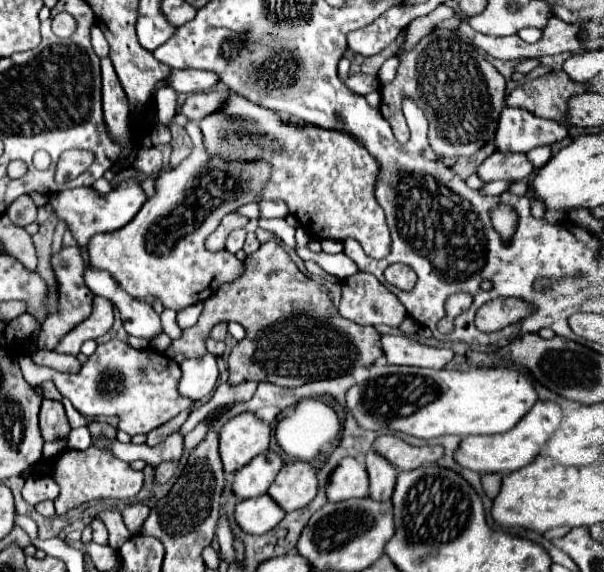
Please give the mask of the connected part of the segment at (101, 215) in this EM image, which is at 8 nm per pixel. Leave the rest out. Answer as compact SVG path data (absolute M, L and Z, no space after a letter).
M138 178L122 180L108 194L100 194L94 188L74 188L74 190L62 190L62 192L56 192L50 196L50 204L54 206L54 212L58 214L58 218L62 218L68 224L78 246L82 246L86 252L88 252L88 244L90 244L92 236L114 232L114 230L120 230L122 226L126 226L138 214L138 210L144 206L146 200L148 200L148 196L142 190Z

